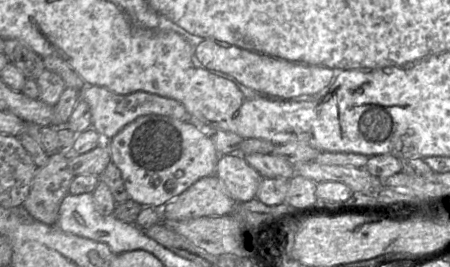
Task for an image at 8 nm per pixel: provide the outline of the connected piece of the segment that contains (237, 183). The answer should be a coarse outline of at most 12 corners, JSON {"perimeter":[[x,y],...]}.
{"perimeter":[[240,153],[219,155],[214,174],[236,203],[263,179]]}

